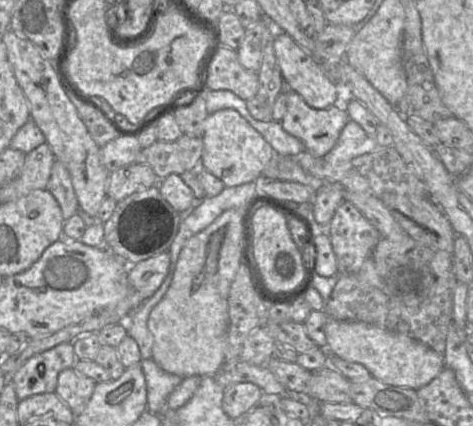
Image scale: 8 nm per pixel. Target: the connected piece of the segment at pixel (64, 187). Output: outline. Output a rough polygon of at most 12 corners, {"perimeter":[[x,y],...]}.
{"perimeter":[[59,161],[46,190],[58,202],[65,221],[79,203],[70,173]]}

